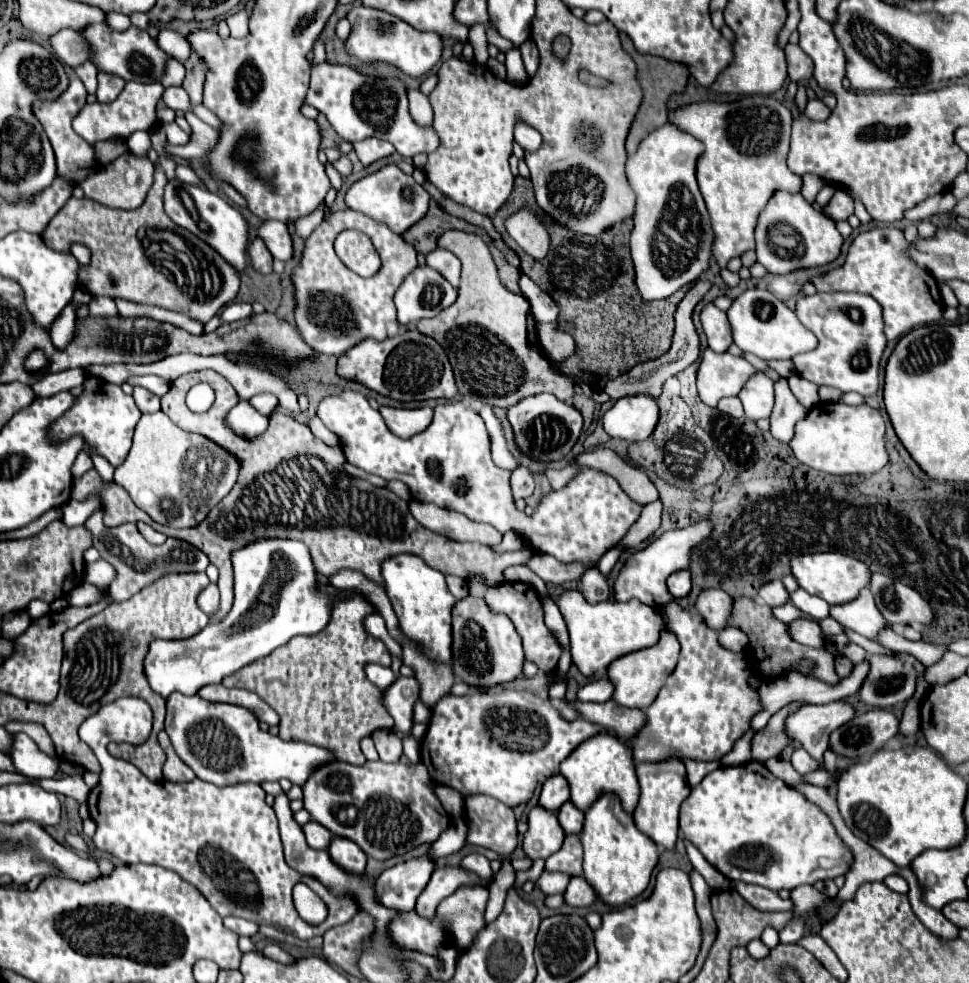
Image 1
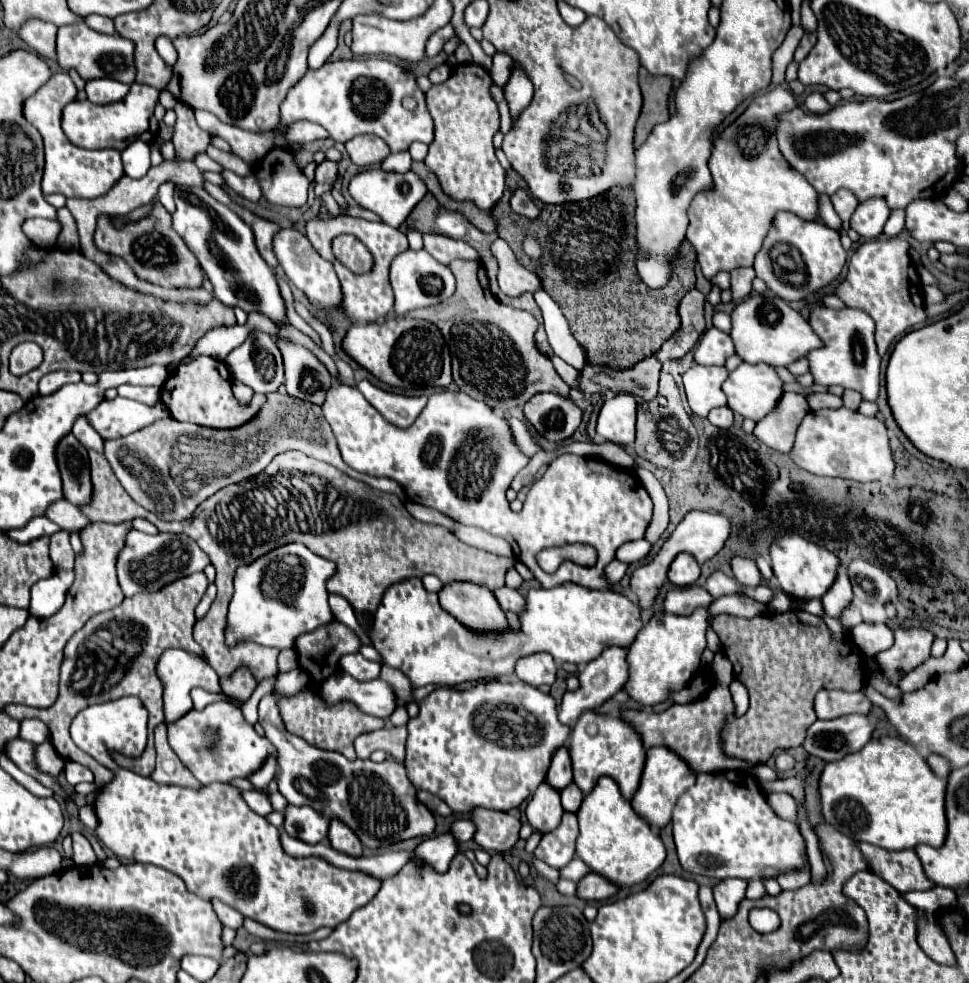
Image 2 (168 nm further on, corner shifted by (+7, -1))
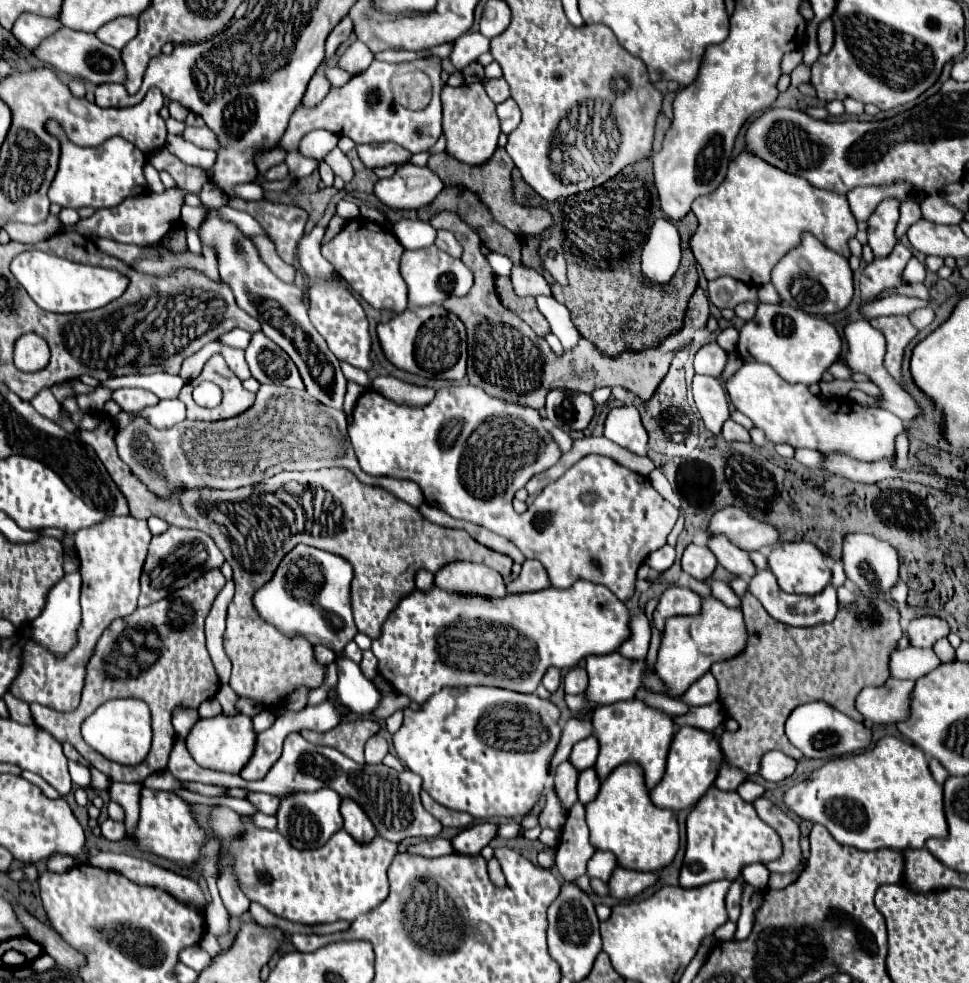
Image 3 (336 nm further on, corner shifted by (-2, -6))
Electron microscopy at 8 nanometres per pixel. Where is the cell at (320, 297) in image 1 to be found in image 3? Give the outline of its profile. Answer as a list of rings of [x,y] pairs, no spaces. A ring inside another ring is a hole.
[[[350,219],[344,229],[322,245],[322,255],[332,263],[338,275],[376,309],[390,309],[402,313],[408,307],[408,287],[400,275],[400,257],[404,247],[386,227],[368,219]]]

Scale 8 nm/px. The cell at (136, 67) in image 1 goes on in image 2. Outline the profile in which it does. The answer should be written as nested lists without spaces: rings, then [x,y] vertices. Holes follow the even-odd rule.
[[[83,20],[71,26],[61,26],[57,34],[57,62],[61,68],[75,68],[83,80],[93,78],[113,78],[125,84],[135,82],[135,44],[117,34],[101,34],[91,30]]]

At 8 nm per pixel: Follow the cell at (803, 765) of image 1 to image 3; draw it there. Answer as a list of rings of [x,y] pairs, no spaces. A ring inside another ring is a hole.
[[[768,751],[760,761],[760,775],[766,781],[782,781],[790,777],[796,769],[796,761],[788,755],[782,755],[780,751]]]

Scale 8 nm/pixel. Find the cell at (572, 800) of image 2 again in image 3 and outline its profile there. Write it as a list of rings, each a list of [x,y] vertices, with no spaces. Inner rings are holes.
[[[592,767],[584,769],[578,777],[578,797],[580,797],[580,803],[586,805],[588,801],[592,801],[598,793],[598,787],[600,787],[600,779],[596,779],[596,771],[592,771]]]

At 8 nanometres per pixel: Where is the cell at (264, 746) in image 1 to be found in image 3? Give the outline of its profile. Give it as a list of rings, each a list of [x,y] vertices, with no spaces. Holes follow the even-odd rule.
[[[218,715],[212,719],[198,719],[186,737],[186,745],[198,765],[214,771],[240,773],[240,769],[252,757],[256,745],[256,733],[252,729],[252,721],[248,715],[234,715],[234,717]]]

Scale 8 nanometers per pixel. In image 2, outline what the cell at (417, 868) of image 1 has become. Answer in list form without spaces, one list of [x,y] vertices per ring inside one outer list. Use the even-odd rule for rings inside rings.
[[[447,832],[441,836],[425,838],[415,848],[415,858],[411,858],[411,862],[431,862],[431,866],[435,866],[435,870],[443,872],[449,868],[449,862],[455,854],[457,854],[457,842]]]

